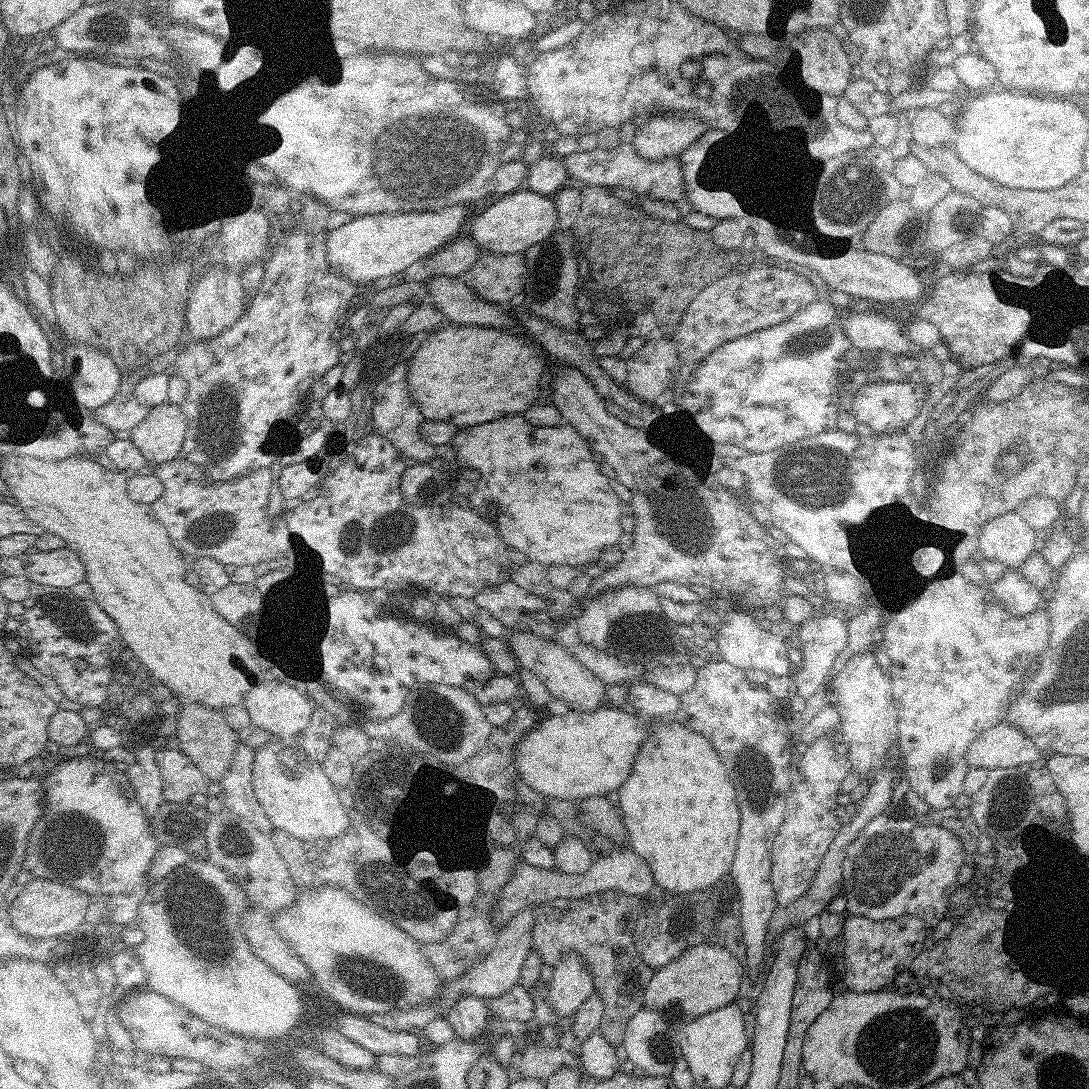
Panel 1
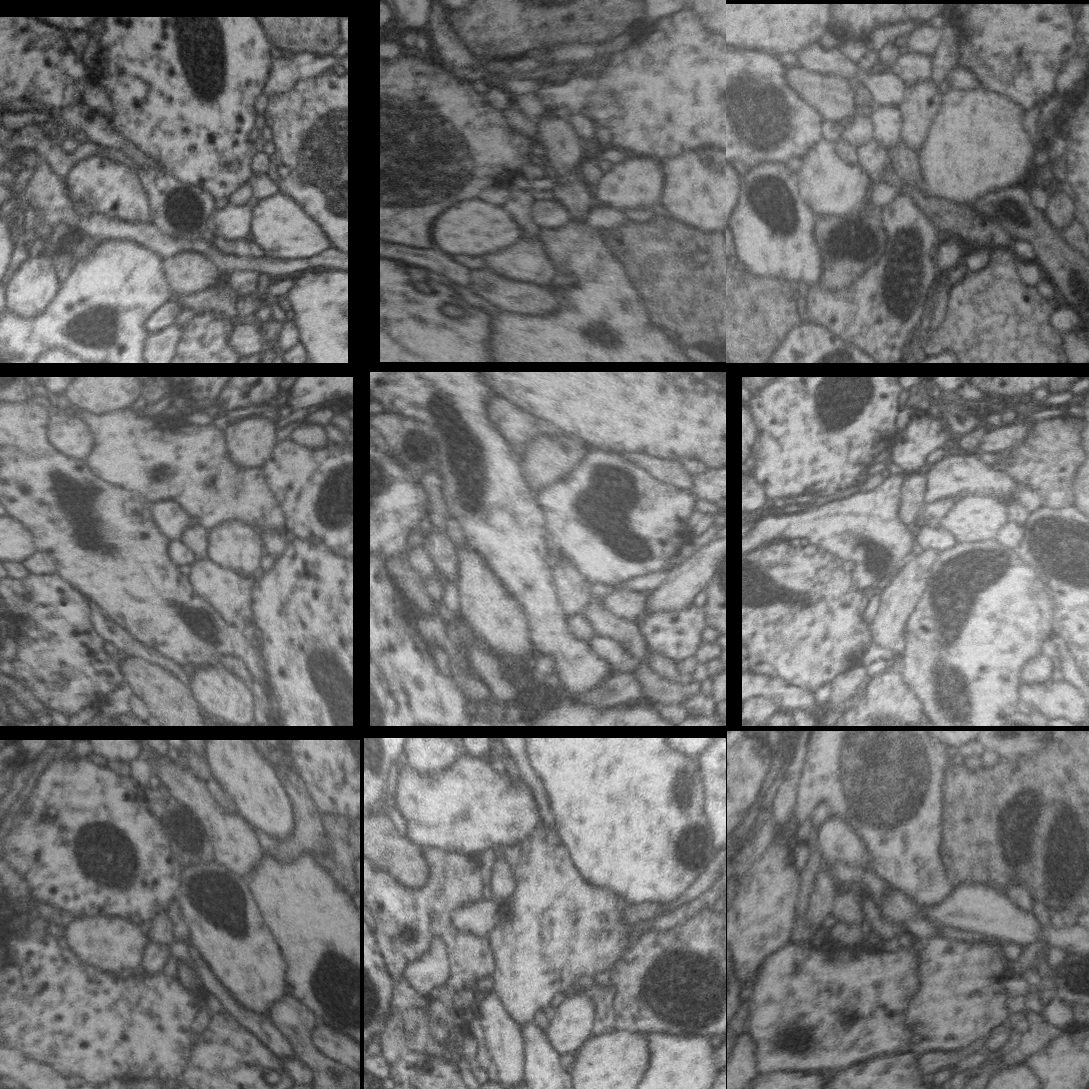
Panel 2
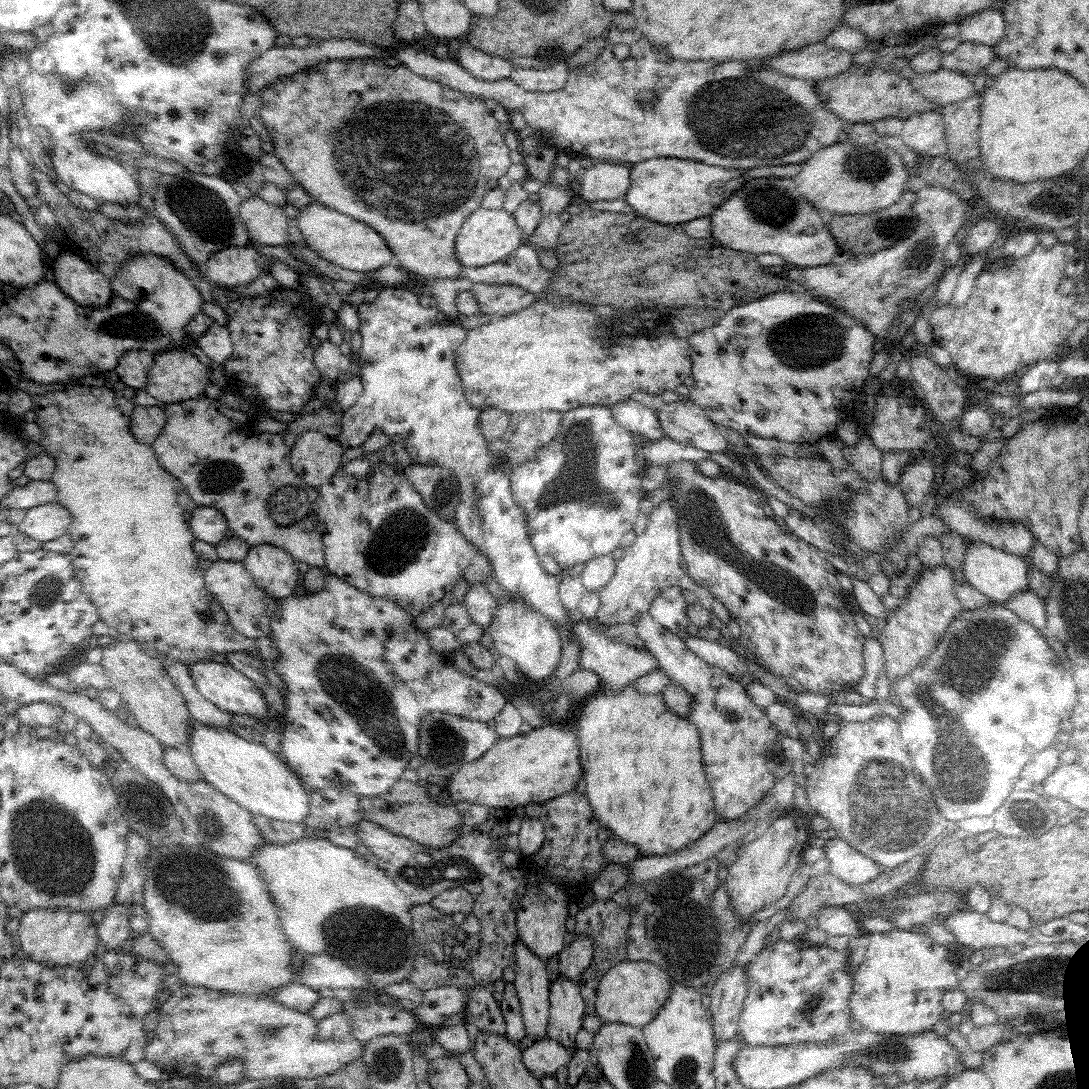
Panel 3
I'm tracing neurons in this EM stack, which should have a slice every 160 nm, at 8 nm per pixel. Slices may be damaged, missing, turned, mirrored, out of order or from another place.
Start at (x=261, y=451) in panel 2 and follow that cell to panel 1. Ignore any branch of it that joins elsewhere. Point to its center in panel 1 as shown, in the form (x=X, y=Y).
(x=296, y=480)

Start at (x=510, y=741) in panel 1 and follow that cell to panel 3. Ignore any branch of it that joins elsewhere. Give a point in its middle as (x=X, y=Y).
(x=473, y=863)

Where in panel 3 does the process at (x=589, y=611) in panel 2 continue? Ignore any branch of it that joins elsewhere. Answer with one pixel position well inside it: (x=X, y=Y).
(x=740, y=743)

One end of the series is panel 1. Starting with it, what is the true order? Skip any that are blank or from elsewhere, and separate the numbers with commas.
1, 3, 2

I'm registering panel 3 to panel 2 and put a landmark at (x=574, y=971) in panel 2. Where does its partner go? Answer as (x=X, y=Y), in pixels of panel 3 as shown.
(x=589, y=898)

